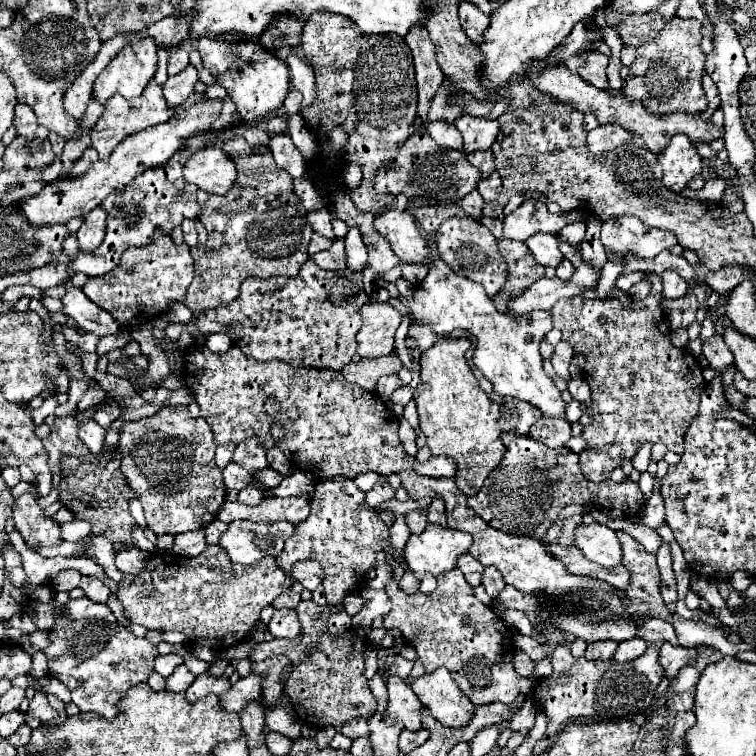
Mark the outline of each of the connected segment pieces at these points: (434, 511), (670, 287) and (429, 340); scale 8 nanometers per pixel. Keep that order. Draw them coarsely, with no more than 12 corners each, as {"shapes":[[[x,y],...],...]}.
{"shapes":[[[436,498],[428,508],[428,522],[446,524],[444,500]],[[672,270],[662,274],[664,298],[682,298],[688,282]],[[410,322],[408,336],[420,344],[420,354],[438,342],[430,326]]]}

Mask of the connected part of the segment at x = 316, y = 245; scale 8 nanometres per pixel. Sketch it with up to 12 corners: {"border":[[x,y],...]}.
{"border":[[314,234],[308,244],[308,254],[328,250],[330,238]]}

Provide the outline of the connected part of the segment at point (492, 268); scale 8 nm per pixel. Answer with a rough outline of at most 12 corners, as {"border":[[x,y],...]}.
{"border":[[468,216],[444,220],[440,258],[480,282],[490,298],[504,288],[498,240]]}

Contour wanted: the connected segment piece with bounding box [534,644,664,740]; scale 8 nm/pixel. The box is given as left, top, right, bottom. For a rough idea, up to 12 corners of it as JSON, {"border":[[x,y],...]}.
{"border":[[652,644],[634,662],[574,658],[536,680],[546,740],[578,718],[632,720],[664,670]]}

